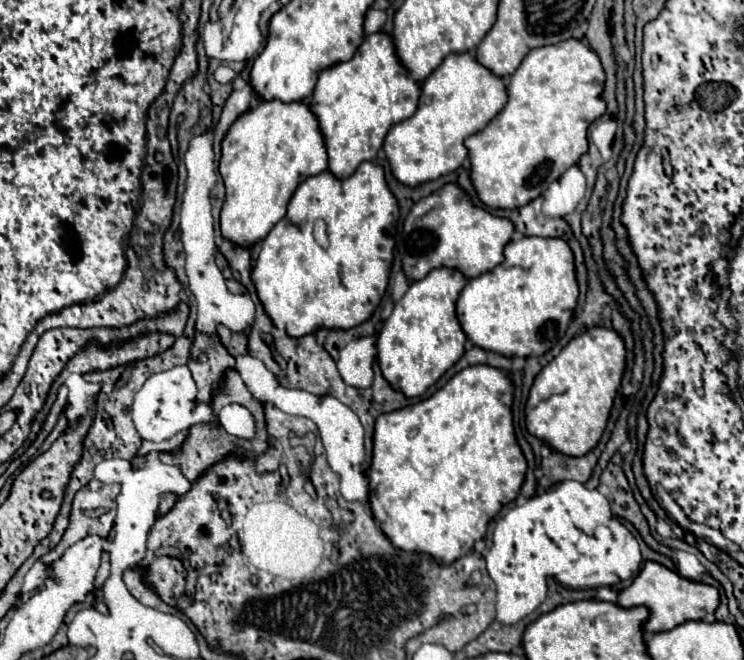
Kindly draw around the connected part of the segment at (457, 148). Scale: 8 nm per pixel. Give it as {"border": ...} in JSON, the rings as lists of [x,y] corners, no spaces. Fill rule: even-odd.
{"border":[[[451,52],[439,68],[423,80],[421,88],[417,112],[397,122],[383,144],[395,178],[407,186],[419,186],[421,182],[455,172],[469,154],[463,144],[465,138],[483,130],[507,104],[505,80],[479,64],[471,52]]]}

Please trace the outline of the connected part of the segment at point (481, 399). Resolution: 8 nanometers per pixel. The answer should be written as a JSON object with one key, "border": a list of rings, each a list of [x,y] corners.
{"border":[[[469,366],[465,370],[461,370],[459,374],[455,374],[443,388],[439,388],[433,396],[381,414],[377,418],[375,424],[375,436],[373,436],[373,460],[371,460],[371,468],[369,468],[369,486],[371,486],[371,508],[373,508],[373,516],[377,518],[381,530],[387,534],[387,538],[393,542],[393,546],[403,548],[403,550],[417,550],[417,552],[427,552],[431,556],[435,556],[435,560],[443,562],[443,564],[451,564],[453,560],[465,556],[467,552],[473,550],[473,544],[485,536],[487,532],[487,524],[497,516],[497,512],[503,508],[503,504],[513,502],[523,486],[525,480],[525,472],[527,472],[527,460],[517,444],[515,438],[515,428],[513,428],[513,382],[509,378],[507,372],[493,368],[493,366]]]}

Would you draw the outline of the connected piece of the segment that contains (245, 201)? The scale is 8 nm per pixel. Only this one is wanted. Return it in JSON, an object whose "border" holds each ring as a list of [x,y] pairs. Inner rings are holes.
{"border":[[[263,100],[259,106],[247,110],[221,142],[221,160],[219,174],[225,182],[225,204],[221,208],[221,228],[223,236],[239,240],[239,244],[255,244],[267,236],[267,232],[287,214],[287,204],[295,188],[307,178],[327,170],[327,148],[325,136],[319,128],[317,116],[305,102],[281,102],[281,100]]]}

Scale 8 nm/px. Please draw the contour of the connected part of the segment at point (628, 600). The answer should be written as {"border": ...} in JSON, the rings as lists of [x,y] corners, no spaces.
{"border":[[[645,562],[639,576],[633,580],[633,584],[629,588],[625,588],[619,594],[619,600],[617,600],[617,604],[623,608],[633,608],[633,606],[647,606],[649,608],[651,616],[645,624],[647,632],[651,632],[651,630],[665,632],[665,630],[671,630],[687,620],[703,620],[717,610],[719,602],[721,602],[719,590],[715,586],[687,580],[659,562]]]}

